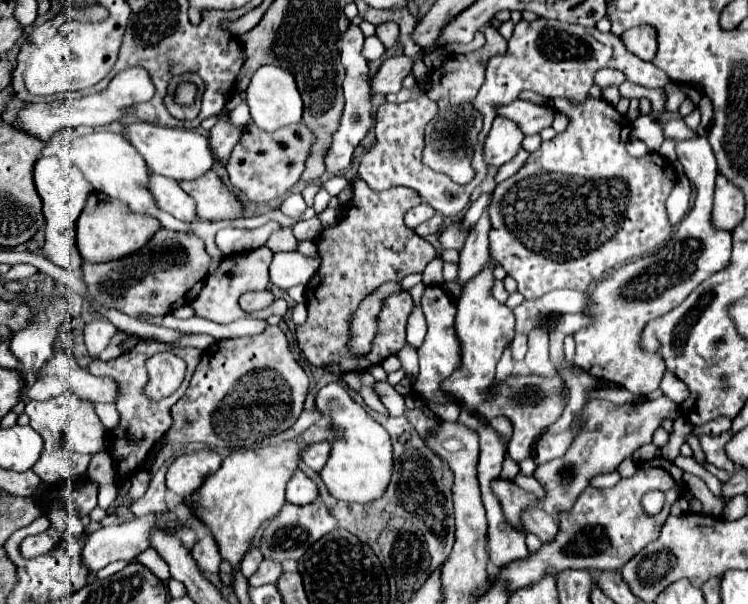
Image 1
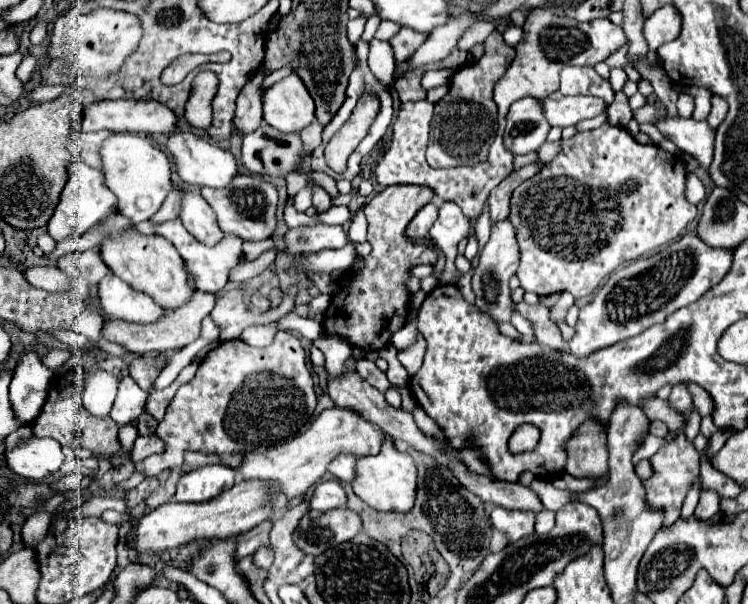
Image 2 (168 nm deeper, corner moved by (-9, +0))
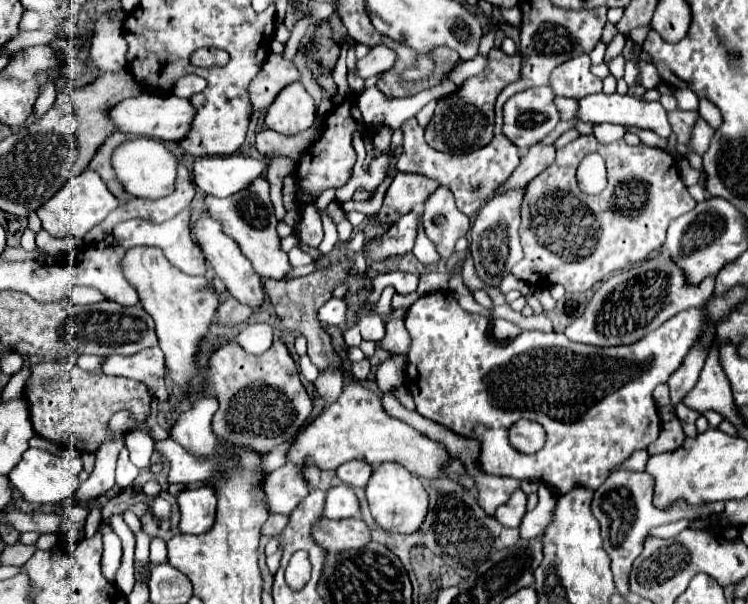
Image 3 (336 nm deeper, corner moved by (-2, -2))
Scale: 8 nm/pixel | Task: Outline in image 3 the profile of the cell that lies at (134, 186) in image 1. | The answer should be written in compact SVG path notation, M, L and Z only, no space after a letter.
M136 137L120 145L112 155L112 165L116 169L118 179L122 181L124 189L132 193L134 197L146 197L146 199L158 199L166 197L174 191L176 183L176 171L178 171L180 159L164 147L162 141L150 139L150 137Z

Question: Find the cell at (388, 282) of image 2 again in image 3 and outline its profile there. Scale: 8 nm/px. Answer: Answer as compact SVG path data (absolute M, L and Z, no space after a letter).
M398 173L386 191L384 205L378 213L378 221L388 223L398 221L402 215L410 213L416 205L422 205L428 199L428 195L436 191L438 185L440 183L436 179L430 179L426 175Z

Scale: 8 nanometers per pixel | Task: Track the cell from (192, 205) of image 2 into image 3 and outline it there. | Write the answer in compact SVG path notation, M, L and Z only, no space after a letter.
M200 219L200 221L196 223L194 235L196 235L196 241L202 245L202 251L204 251L206 261L214 267L216 275L218 275L218 277L222 279L222 283L226 285L228 293L230 293L236 301L240 301L240 303L244 303L244 305L248 305L248 307L252 307L252 309L258 309L258 307L264 303L264 299L266 299L266 293L264 293L260 275L256 275L256 271L252 269L252 263L242 255L242 251L236 247L234 239L230 239L230 237L222 231L220 223L214 221L214 219Z

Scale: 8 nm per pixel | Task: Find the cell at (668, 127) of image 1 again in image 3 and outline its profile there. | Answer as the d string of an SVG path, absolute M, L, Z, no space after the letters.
M700 99L700 107L698 107L698 113L704 121L710 123L710 127L718 129L722 125L722 113L718 111L718 107L714 107L714 103L710 103L708 99Z

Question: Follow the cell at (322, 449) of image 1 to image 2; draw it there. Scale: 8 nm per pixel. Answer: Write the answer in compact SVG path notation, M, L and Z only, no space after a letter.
M341 453L341 457L335 457L329 463L329 473L333 473L339 481L351 481L355 475L355 457L349 453Z

